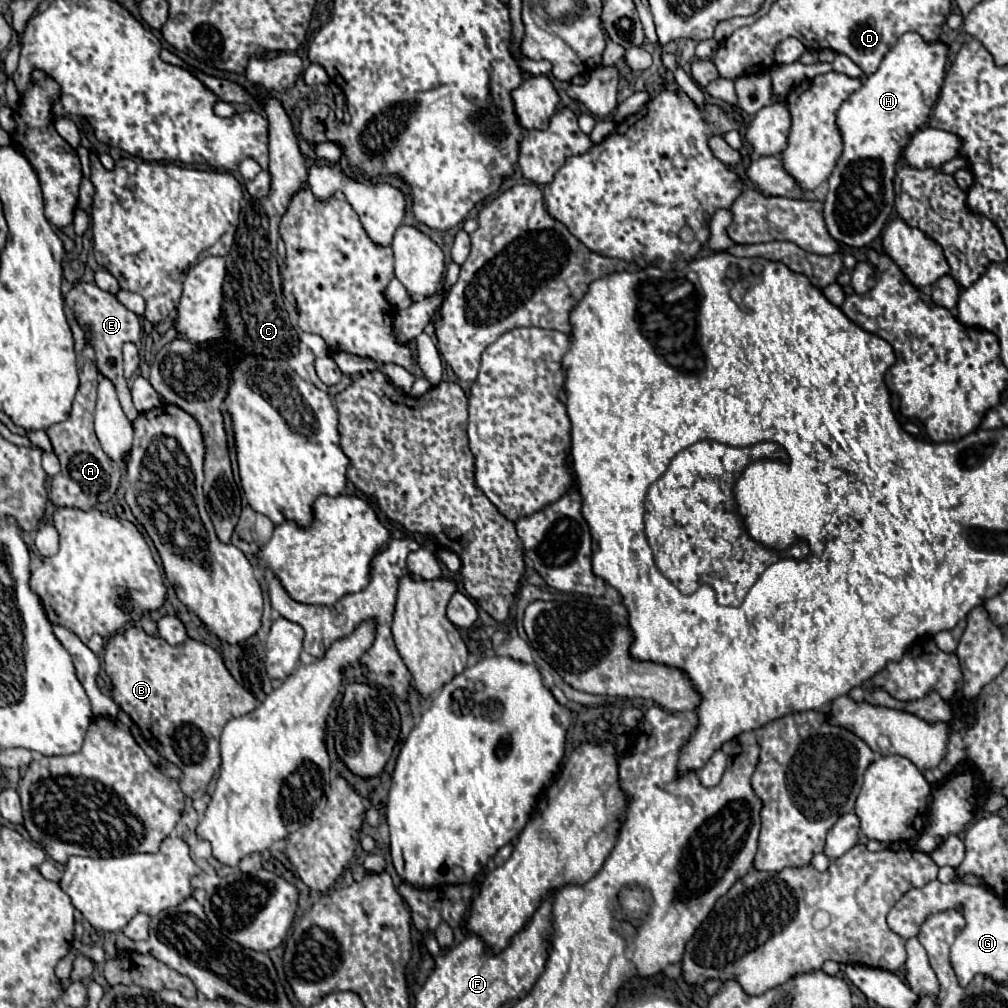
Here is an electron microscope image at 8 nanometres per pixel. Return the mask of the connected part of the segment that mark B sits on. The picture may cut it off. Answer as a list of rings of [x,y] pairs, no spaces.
[[[131,626],[123,634],[115,634],[105,646],[103,662],[105,662],[107,676],[115,686],[111,698],[117,702],[121,710],[125,710],[133,718],[143,738],[159,752],[159,756],[185,770],[183,780],[179,780],[183,794],[193,800],[201,798],[207,792],[207,784],[211,782],[213,774],[221,766],[219,736],[223,726],[231,718],[239,718],[245,716],[247,712],[253,712],[257,706],[255,696],[247,692],[227,672],[221,654],[215,652],[211,646],[197,640],[187,640],[179,646],[171,646],[163,638],[145,634],[141,626]]]

